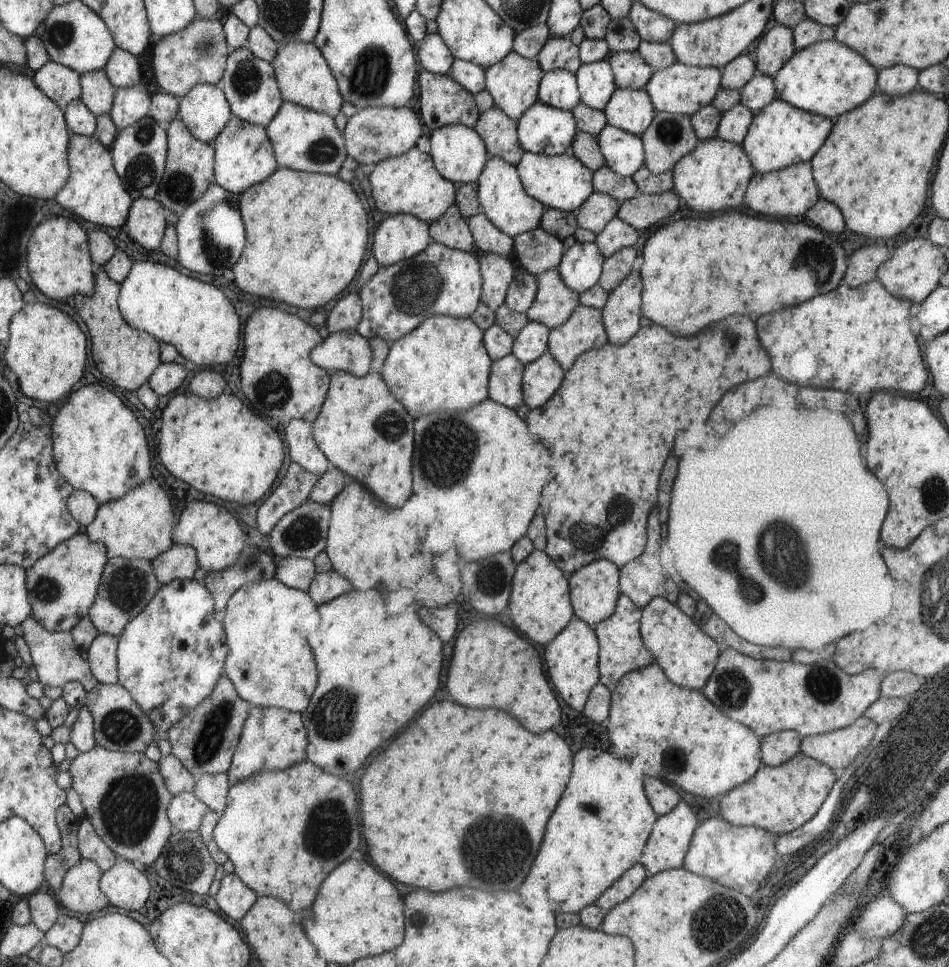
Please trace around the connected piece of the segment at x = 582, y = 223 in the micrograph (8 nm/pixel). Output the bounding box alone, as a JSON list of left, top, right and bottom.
[575,191,620,235]

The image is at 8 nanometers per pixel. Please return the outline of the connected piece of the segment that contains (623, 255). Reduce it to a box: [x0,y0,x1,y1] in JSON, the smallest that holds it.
[599,247,636,291]

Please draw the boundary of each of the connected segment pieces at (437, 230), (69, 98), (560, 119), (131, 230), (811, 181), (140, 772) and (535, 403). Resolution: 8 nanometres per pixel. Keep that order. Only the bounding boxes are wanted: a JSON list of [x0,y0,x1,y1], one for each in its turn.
[[431,205,474,252],[33,60,82,107],[519,100,578,155],[128,199,168,250],[744,161,822,219],[67,745,174,869],[523,350,562,408]]

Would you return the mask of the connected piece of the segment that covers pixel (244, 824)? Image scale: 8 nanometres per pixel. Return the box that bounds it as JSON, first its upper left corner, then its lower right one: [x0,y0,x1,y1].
[213,762,360,913]

